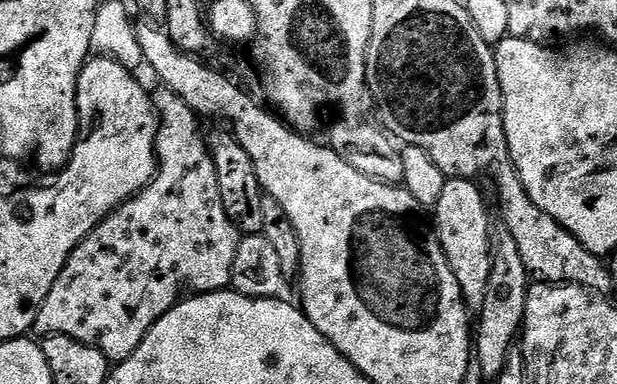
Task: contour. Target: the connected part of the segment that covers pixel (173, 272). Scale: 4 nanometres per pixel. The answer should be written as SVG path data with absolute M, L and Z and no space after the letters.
M167 88L155 91L152 103L156 105L160 124L156 133L158 169L155 178L144 190L102 219L77 244L58 280L54 280L54 288L50 288L50 296L46 296L34 327L40 336L62 334L82 340L102 351L112 364L126 361L136 351L152 325L181 301L184 289L196 294L229 289L235 253L242 237L230 216L226 216L222 192L218 192L218 172L202 130L200 134L201 119L196 111L182 100L182 96Z

